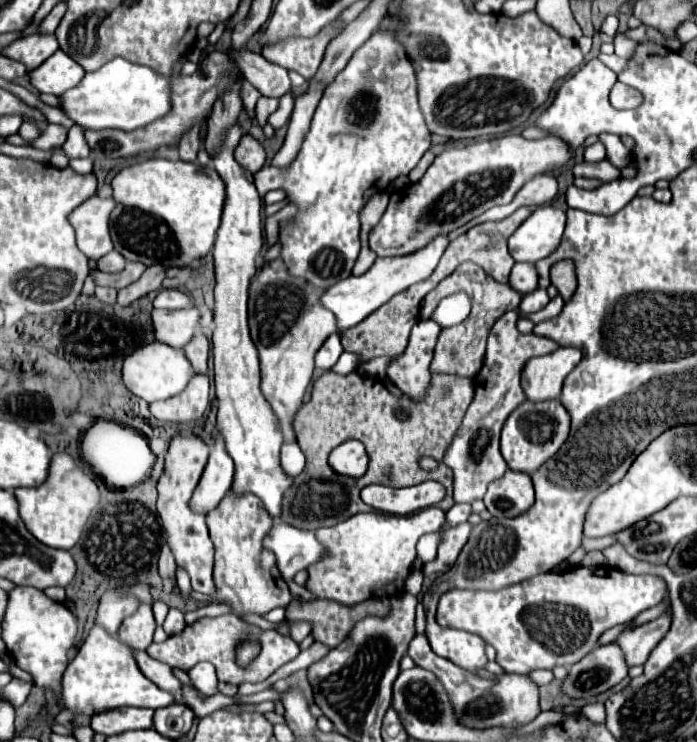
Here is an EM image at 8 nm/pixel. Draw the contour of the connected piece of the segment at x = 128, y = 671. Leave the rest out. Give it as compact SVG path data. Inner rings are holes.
M98 624L92 626L84 644L78 648L78 654L68 664L62 678L62 694L64 694L66 708L80 712L80 718L76 718L78 724L88 724L92 714L120 708L120 706L140 706L140 708L156 710L174 702L172 694L166 694L164 690L154 686L138 670L132 648L112 638Z

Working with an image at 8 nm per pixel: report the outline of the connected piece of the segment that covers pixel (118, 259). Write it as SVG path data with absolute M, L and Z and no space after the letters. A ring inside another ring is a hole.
M112 250L110 254L106 254L98 260L98 268L106 270L106 272L120 272L124 268L124 264L126 264L126 260L116 250Z

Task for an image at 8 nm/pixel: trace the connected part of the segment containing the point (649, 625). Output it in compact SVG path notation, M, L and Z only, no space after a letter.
M662 614L660 618L656 618L652 622L646 622L642 626L622 632L622 636L618 638L618 644L622 646L622 650L626 654L628 666L642 666L646 662L648 654L664 638L668 628L670 628L670 614Z

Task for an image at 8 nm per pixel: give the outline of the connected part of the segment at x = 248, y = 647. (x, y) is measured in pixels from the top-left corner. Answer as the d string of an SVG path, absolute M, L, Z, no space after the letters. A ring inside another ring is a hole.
M242 644L238 648L238 662L244 666L250 660L254 660L254 656L258 654L258 644Z

